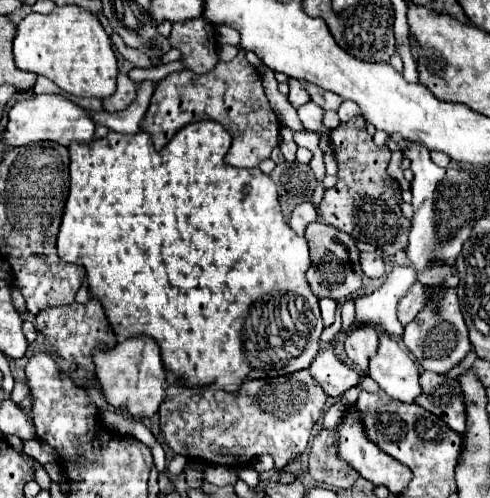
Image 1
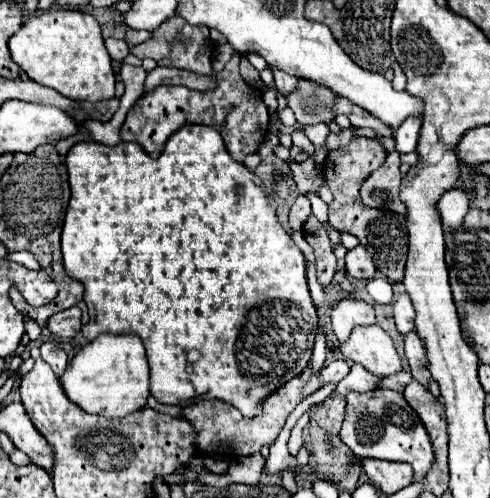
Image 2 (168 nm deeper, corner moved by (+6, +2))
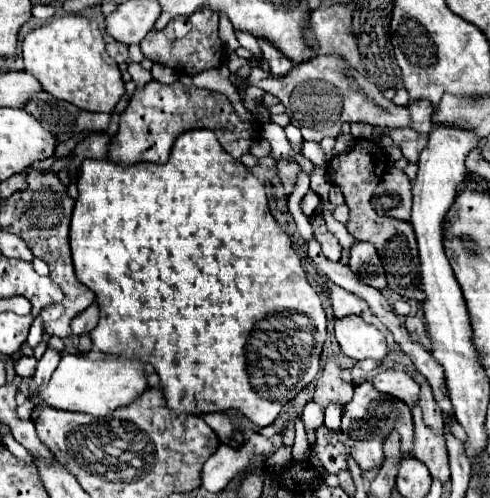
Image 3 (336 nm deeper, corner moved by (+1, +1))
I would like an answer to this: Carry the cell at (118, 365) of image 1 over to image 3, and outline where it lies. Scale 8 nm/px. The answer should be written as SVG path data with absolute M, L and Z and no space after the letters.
M64 353L60 365L56 367L56 373L52 379L44 385L30 383L30 401L38 403L42 399L44 405L62 409L62 411L76 411L76 413L88 413L92 417L106 417L114 409L128 405L138 393L146 389L146 375L144 375L144 363L136 359L102 359L102 361L90 361L82 355Z

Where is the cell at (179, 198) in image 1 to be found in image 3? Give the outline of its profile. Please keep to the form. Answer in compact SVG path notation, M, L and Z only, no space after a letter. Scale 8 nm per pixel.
M192 129L176 139L166 165L138 163L134 167L122 167L110 163L108 159L86 159L78 175L78 193L70 223L70 247L76 277L94 291L100 305L100 321L96 329L90 331L94 347L102 353L136 357L150 363L162 381L168 407L176 413L204 415L236 409L258 427L272 425L282 413L282 407L290 403L308 383L312 383L320 371L320 355L326 341L326 315L318 293L310 287L304 275L302 259L294 251L290 237L270 215L264 185L218 145L214 133L206 129Z

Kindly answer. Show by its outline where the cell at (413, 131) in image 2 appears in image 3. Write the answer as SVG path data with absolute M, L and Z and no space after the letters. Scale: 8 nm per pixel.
M416 99L408 105L412 115L412 129L418 133L430 133L430 117L432 117L432 103L428 99Z

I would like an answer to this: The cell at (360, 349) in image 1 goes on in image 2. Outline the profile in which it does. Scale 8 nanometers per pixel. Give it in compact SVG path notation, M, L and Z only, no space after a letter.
M345 298L339 300L339 304L335 306L331 320L333 320L333 332L337 340L345 342L355 326L375 324L375 310L367 302Z

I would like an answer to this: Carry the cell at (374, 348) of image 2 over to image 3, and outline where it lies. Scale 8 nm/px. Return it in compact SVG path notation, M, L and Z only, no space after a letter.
M346 315L342 319L334 319L336 327L336 339L340 343L340 349L356 359L386 359L388 345L386 337L374 327L368 325L358 315Z

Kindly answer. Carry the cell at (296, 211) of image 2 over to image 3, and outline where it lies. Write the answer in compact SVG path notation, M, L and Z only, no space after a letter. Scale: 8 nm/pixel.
M310 189L304 197L302 197L302 203L300 203L300 207L302 207L302 213L306 215L306 217L312 217L312 213L314 213L314 209L318 207L318 203L320 203L320 197Z

